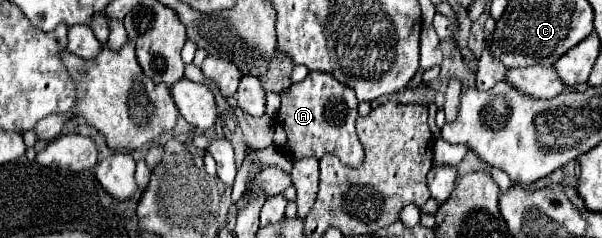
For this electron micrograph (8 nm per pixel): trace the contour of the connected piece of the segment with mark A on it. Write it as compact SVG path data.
M310 71L308 77L300 83L292 83L292 87L288 89L288 95L282 95L282 107L274 119L274 145L290 151L294 159L302 159L302 157L322 157L324 153L336 155L340 157L340 161L348 167L360 167L364 163L364 147L360 145L360 139L356 137L356 123L358 117L358 99L352 93L352 89L348 89L346 85L340 85L340 81L336 81L330 73L324 71Z

